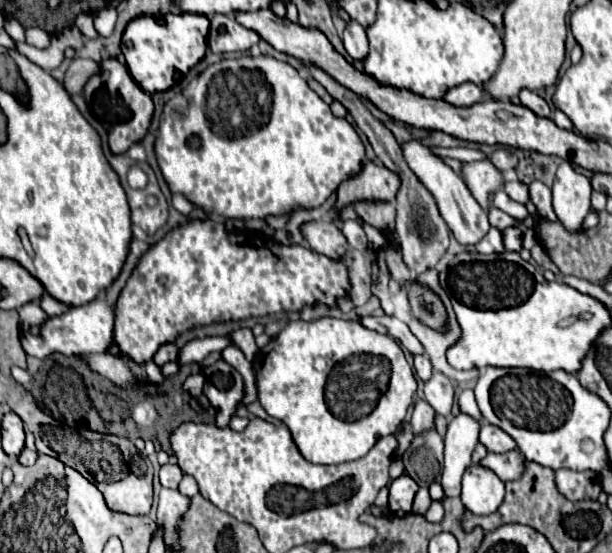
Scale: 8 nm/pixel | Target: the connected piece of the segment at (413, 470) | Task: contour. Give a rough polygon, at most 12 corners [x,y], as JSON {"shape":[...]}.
{"shape":[[433,429],[403,453],[405,473],[421,487],[439,481],[443,439]]}

